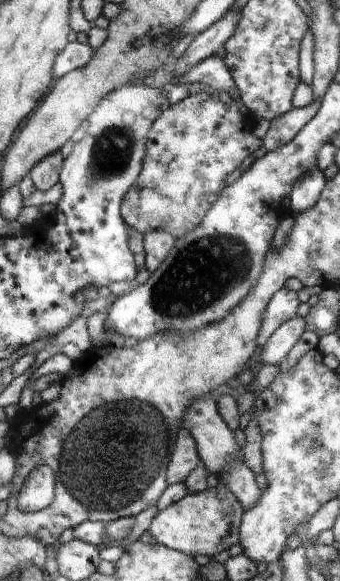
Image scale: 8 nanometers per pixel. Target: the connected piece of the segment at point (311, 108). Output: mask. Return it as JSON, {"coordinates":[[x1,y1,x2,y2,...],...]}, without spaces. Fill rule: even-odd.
{"coordinates":[[322,97,320,99,314,98,305,107,292,109,291,112,275,117,264,137,264,149,274,151,274,149,292,141,300,129,316,115,320,109,320,103,322,103]]}

